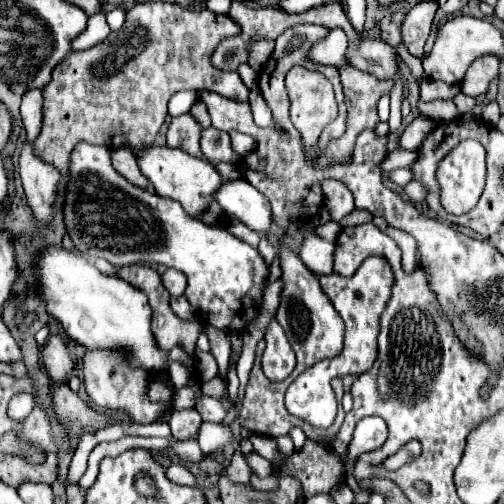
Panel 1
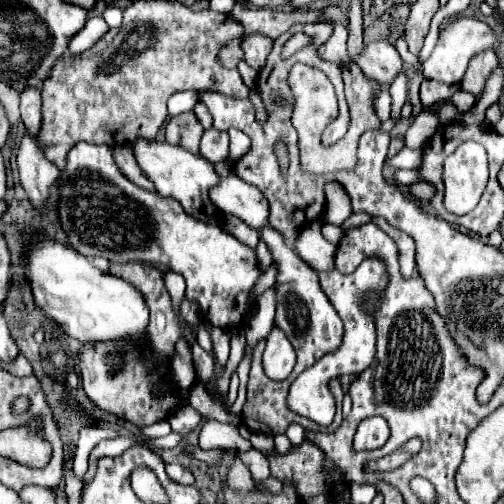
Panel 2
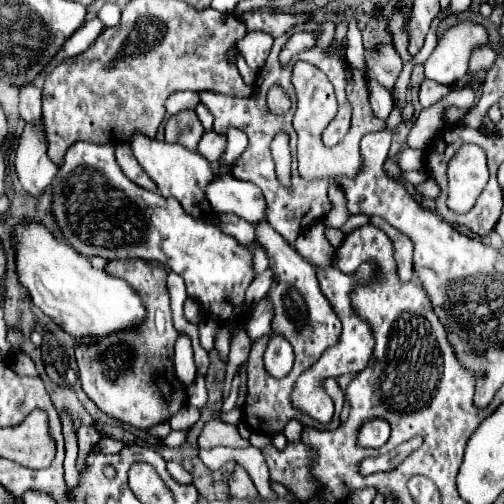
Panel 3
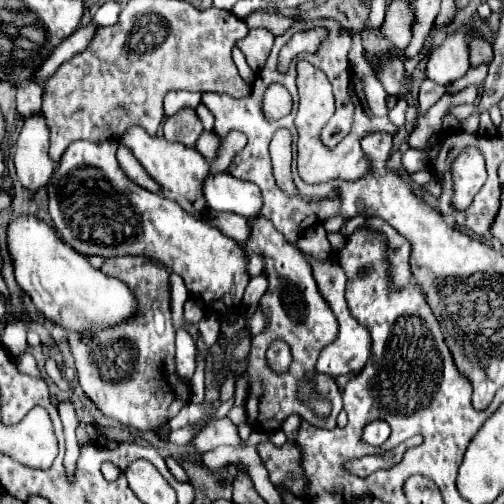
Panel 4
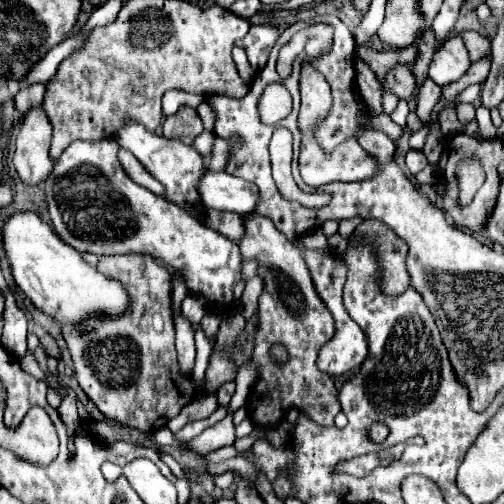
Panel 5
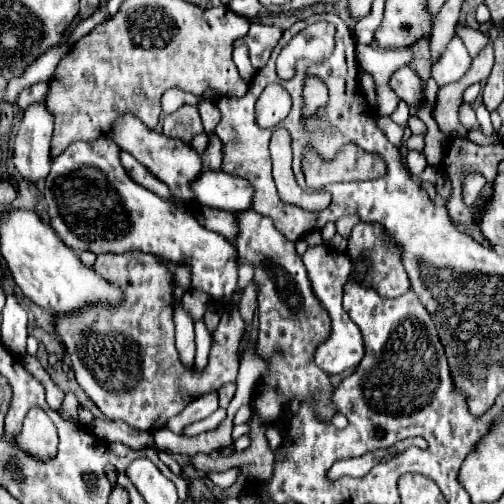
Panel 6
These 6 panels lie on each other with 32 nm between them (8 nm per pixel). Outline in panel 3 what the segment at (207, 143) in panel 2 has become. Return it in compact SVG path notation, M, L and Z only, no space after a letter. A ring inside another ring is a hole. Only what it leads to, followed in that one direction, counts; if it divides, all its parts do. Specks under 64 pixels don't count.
M214 130L204 132L204 136L200 138L200 144L198 144L198 152L210 162L216 162L222 156L224 148L226 148L226 136L216 134Z

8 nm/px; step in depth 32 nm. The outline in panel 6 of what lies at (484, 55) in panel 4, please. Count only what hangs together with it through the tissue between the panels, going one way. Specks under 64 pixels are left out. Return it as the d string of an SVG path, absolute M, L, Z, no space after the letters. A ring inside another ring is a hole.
M456 28L456 36L460 36L464 40L470 56L476 56L488 44L488 36L484 36L482 32L476 32L472 28Z

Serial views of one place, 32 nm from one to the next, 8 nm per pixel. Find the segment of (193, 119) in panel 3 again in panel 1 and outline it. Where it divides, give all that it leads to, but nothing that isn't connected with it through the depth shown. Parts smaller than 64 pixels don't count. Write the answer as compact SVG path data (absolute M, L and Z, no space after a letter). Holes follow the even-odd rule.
M188 112L188 114L182 114L182 116L176 116L172 118L170 126L168 126L168 132L166 132L166 138L168 138L168 144L174 146L174 148L184 148L188 154L192 156L202 156L200 152L200 146L198 146L198 140L200 140L200 124L194 120L194 116Z

